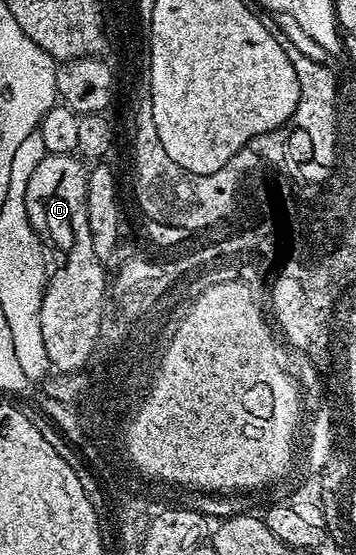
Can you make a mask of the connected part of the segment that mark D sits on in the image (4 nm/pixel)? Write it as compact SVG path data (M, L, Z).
M48 154L32 170L26 191L28 222L32 222L52 257L52 271L40 306L40 334L44 334L44 350L51 365L62 368L74 368L86 359L98 324L99 301L107 277L96 250L92 250L92 234L88 230L87 175L87 165L77 155Z

